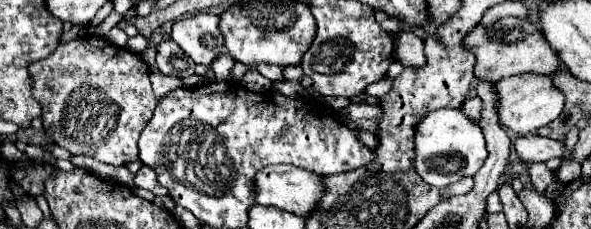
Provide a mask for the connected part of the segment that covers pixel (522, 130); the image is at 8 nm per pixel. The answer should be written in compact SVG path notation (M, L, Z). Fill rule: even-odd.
M518 74L510 78L502 78L498 82L498 98L500 98L500 122L504 128L516 134L530 134L538 128L550 124L562 114L562 90L554 86L554 78L548 74Z

